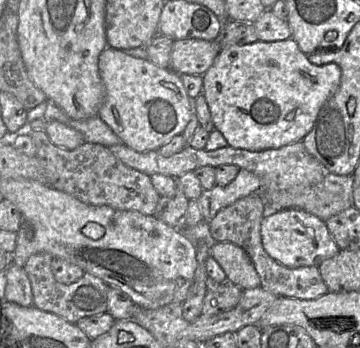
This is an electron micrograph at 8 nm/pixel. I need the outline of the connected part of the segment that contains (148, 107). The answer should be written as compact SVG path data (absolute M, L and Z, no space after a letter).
M106 47L99 56L99 73L105 85L105 99L98 115L127 147L137 152L158 150L189 123L193 99L187 95L180 74L172 69Z

